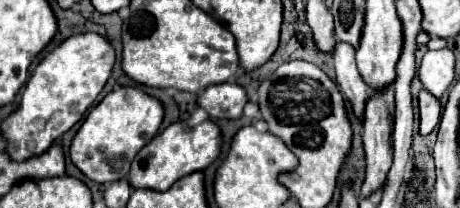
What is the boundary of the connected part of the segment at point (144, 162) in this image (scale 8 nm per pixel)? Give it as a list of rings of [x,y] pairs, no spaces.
[[[206,120],[198,126],[186,126],[182,122],[170,124],[136,154],[130,166],[128,182],[136,190],[148,188],[156,192],[166,192],[182,176],[204,170],[208,164],[212,164],[220,154],[220,144],[222,144],[220,128],[212,120]]]

